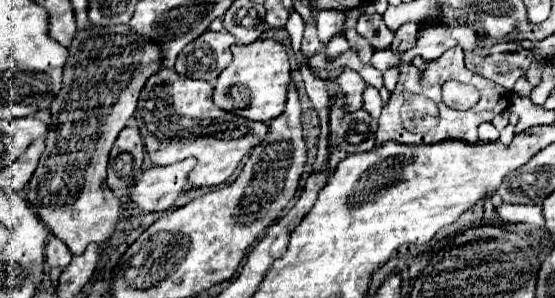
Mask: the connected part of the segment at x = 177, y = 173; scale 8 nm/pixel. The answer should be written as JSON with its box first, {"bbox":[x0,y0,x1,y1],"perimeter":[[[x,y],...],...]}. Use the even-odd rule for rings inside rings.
{"bbox":[130,158,196,212],"perimeter":[[[194,158],[170,164],[170,166],[154,166],[144,170],[132,190],[130,200],[144,212],[164,212],[170,210],[178,196],[188,188],[188,170],[196,166]]]}

